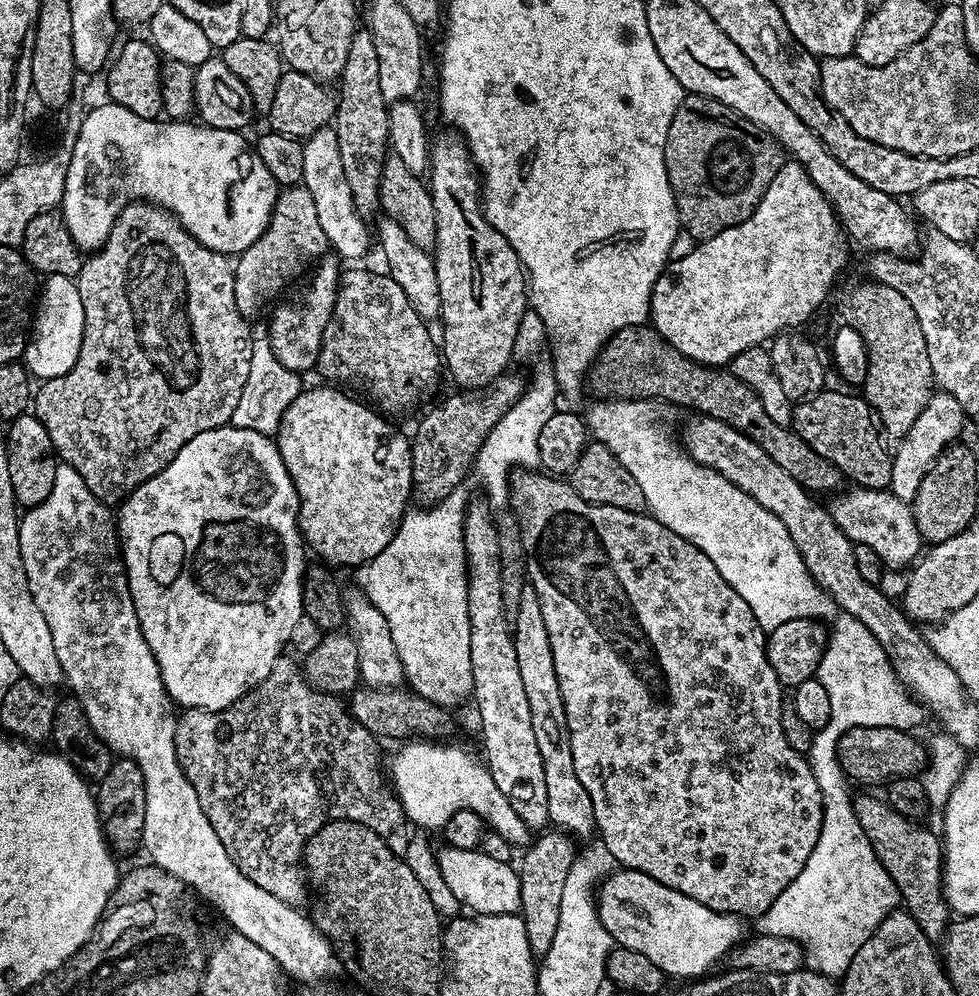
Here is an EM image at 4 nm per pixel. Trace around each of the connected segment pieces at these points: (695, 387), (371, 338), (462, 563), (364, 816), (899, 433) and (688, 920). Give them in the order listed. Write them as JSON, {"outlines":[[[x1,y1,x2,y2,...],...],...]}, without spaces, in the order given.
{"outlines":[[[647,323,626,326,604,343,603,350,592,366,590,388,591,384,597,392,595,395,600,398,653,399,665,405,677,404,680,408,693,408,693,413,701,416,726,422,726,426,734,426,734,430,758,442,758,446,762,446,762,450,770,454,771,460,782,466,782,470,786,470,786,474,790,474,790,478,794,478,794,482,801,484,809,494,832,494,841,487,839,484,842,483,842,477,835,466,826,458,822,458,818,450,810,450,810,446,806,446,806,442,797,432,773,422,766,415,762,402,758,402,758,394,754,394,754,390,750,390,746,382,734,378,731,370,725,370,720,366,696,364,693,360,686,359]],[[348,266,341,271,340,274,340,287,336,290,336,301,334,302,334,310,332,311,332,317,330,322,326,326,324,331,324,337,322,338,322,350,318,354,316,359,315,371,317,373,321,372,325,376,325,381,335,382,340,386,348,386,344,384,357,384,366,395,369,396,367,399,371,401,373,405,381,413,389,414,388,412,400,412,403,408,412,408,420,399,423,398,427,392,432,392,440,384,440,372,442,376,442,352,436,344,432,341,432,336,428,333,429,325,418,313,415,312,414,307,410,306,410,301,406,298,406,294,402,292,402,289,396,282,394,278,388,276,383,271,371,272,368,268,360,268,364,266]],[[457,490,431,506,413,507,405,512,386,550,359,565,354,580,355,587,367,596,368,601,382,610,390,626,390,638,394,638,394,647,398,649,398,658,402,658,407,685,430,703,441,704,449,710,472,695,468,560,464,556,466,499,462,493]],[[288,654,281,656,270,670,268,677,257,688,250,689,238,702,217,712,207,712,201,708,181,711,176,721,174,746,178,762,182,766,186,778,190,778,190,786,194,786,194,790,198,794,198,802,202,802,202,810,206,814,210,826,214,826,214,834,218,834,218,838,222,838,222,846,226,846,226,854,230,854,234,866,238,866,238,870,242,870,242,874,246,874,246,878,250,878,250,882,254,882,254,886,262,886,262,890,270,890,270,894,274,894,274,898,282,898,282,902,300,906,303,905,304,888,306,889,305,881,301,879,304,845,323,824,329,824,331,820,356,820,359,824,365,824,367,828,373,828,384,839,386,846,390,846,393,854,407,857,410,821,403,806,400,805,400,801,390,791,385,777,384,780,380,777,380,748,378,746,380,744,377,737,373,736,366,726,360,725,354,719,346,707,345,701,339,695,320,692,312,687,305,680,301,665,297,661,295,664,290,656]],[[867,283,860,284,845,294,844,301,840,304,840,312,844,315,843,323,861,335,868,355,868,369,862,385,862,395,872,409,883,435,889,441,892,439,892,442,899,442,910,430,910,426,914,426,918,414,926,410,926,402,930,402,932,397,934,381,930,370,930,354,926,354,926,338,922,338,922,326,918,322,918,314,914,314,912,303,888,284]],[[633,868,617,870,599,885,596,909,602,926,606,926,606,930,619,947,629,948,638,954,646,954,646,958,650,958,650,962,654,962,654,966,661,968,668,978,672,976,707,977,715,969,712,967,723,956,725,959,746,936,745,921,741,917,731,912,710,910,702,906,702,902,694,902,694,898,686,898,686,894,678,890,670,890,670,886,662,886,662,882,641,872,635,872]]]}

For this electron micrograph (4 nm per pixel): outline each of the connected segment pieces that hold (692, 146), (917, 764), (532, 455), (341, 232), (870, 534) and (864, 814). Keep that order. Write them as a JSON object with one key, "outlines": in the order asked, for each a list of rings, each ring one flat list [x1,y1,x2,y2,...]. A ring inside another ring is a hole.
{"outlines":[[[688,94,666,134,664,161,676,209,682,228,697,242,750,218,782,163,782,149,771,136,732,120,733,112,717,100]],[[851,728,836,747,836,757,845,777,860,784,887,785,896,777,919,777,928,765,928,750,903,728]],[[525,310,522,314,522,322,518,322,518,330,522,333,524,360,532,364,532,380,530,376,530,383,518,398,518,402,514,402,514,406,506,410,498,426,490,430,474,461,475,475,480,475,480,480,488,491,487,499,493,505,500,504,503,500,505,503,509,499,508,482,514,470,532,470,539,465,538,434,542,434,542,426,546,426,546,421,558,410,556,404,558,381,552,369,549,353,545,351,550,344,546,326,536,312],[540,348,544,348,544,352]],[[329,126,327,128,318,128,318,129,315,129,315,131,313,131,311,135,309,136,312,136,312,137,310,137,309,140,305,139,303,141,304,149,302,150,302,174,304,175,304,179,302,183,304,185,304,188,306,190,310,190,310,195,314,197,314,211,318,213,318,222,322,226,322,234,326,234,326,238,328,239,329,249,331,249,331,251,335,253,335,255,339,257,341,261,344,261,344,262,363,261,360,259,362,259,363,256,366,255,368,252,368,230,370,234,370,228,369,228,369,225,368,225,368,228,366,225,364,225,364,224,367,224,365,217,362,217,358,214,358,210,354,206,354,198,350,194,350,185,346,183,346,174,342,174,342,158,338,154,338,138,336,137,336,129,335,127,332,127,332,126]],[[859,486,849,489,849,492,841,491,831,497,830,511,838,530,842,530,853,545,870,546,870,550,874,550,874,554,878,554,884,563,885,569,907,569,922,552,922,541,914,522,911,503,898,498,890,490]],[[857,795,852,801,854,814,874,850,880,865,890,874,894,886,900,892,900,899,906,911,912,915,914,922,926,934,926,938,933,942,943,941,944,933,947,932,950,923,950,909,948,903,944,901,944,849,939,835,936,836,928,828,919,828,920,824,915,819,908,819,894,810,888,801,876,796]]]}

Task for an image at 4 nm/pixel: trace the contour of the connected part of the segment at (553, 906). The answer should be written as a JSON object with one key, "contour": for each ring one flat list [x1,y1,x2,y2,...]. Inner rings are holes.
{"contour":[[548,830,541,833,536,842,527,847,528,851,522,864,518,866,520,873,520,915,525,923,531,950,535,957,542,958,549,952,550,943,558,928,559,907,562,904,563,887,566,886,570,866,578,855,574,848,573,837,559,830]]}

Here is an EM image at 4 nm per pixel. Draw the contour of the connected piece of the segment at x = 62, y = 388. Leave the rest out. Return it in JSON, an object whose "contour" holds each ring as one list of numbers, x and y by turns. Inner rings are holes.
{"contour":[[151,202,127,204,122,214,118,214,106,242,81,263,80,274,75,277,75,282,78,294,82,294,82,310,86,314,82,350,78,350,78,362,74,362,69,372,58,378,45,380,35,389,34,414,42,422,42,426,46,426,46,434,50,434,50,442,57,457,78,470,78,474,82,474,82,482,86,482,89,490,104,501,105,505,112,506,123,501,139,484,154,478,154,474,161,472,176,457,178,450,182,450,182,446,190,442,190,438,195,438,206,430,225,427,231,421,234,410,238,407,238,398,242,398,242,386,246,386,246,378,250,374,250,358,254,354,249,321,234,302,235,277,233,261,225,253,202,246,202,242,195,240,176,221,175,216]]}

